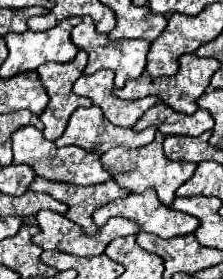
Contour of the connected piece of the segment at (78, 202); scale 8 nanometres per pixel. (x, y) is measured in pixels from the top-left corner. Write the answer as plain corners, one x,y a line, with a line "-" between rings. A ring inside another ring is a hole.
36,177
30,183
32,191
40,191
44,189
44,193
52,195
58,201
64,201
68,205
66,217
80,225
82,231
86,231
88,235
94,235
98,231
98,227
92,221
92,213
94,209
118,199
118,197
126,197
130,191
122,189
116,181
108,179
106,183
98,183
98,185
90,185
90,187
82,187
82,185
68,185
68,183
56,183
56,181
48,181
48,179
40,179

